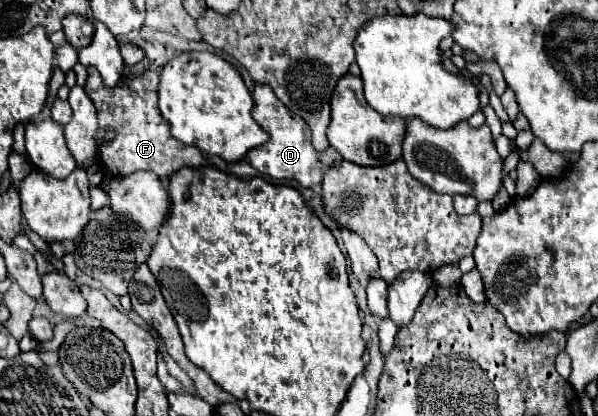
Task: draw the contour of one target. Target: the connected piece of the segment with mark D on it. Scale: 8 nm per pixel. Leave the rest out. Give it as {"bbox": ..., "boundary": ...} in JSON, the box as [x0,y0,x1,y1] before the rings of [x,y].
{"bbox":[247,84,323,188],"boundary":[[[257,84],[253,90],[253,100],[255,100],[255,110],[259,110],[257,120],[261,122],[265,132],[269,132],[271,138],[265,144],[249,150],[247,160],[251,162],[251,166],[255,170],[259,170],[261,174],[267,174],[275,180],[297,180],[303,188],[319,186],[323,180],[323,172],[317,166],[319,160],[317,160],[317,152],[313,150],[313,144],[311,144],[309,126],[305,126],[305,122],[301,122],[301,118],[297,118],[297,114],[287,110],[269,86]]]}

